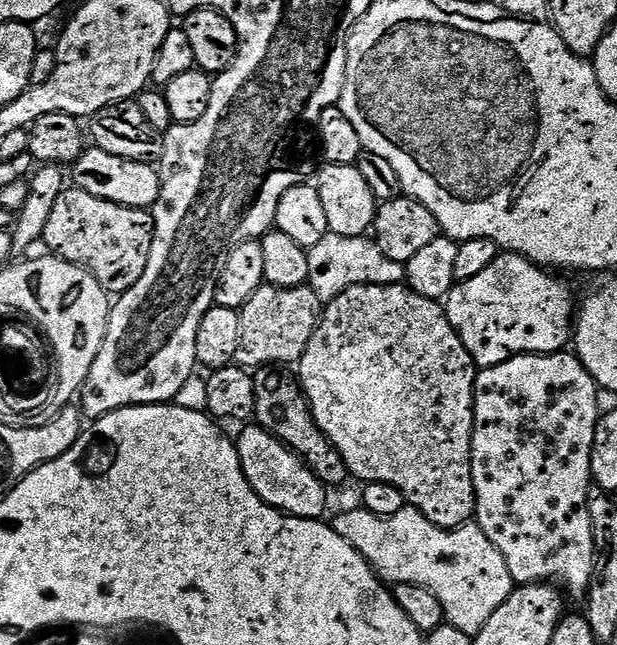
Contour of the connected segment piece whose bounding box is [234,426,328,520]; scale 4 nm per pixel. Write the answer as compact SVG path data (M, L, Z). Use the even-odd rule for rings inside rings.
M244 426L240 437L235 437L236 453L250 486L260 500L279 512L297 516L300 520L320 520L328 504L326 486L316 477L303 460L276 436L259 426Z

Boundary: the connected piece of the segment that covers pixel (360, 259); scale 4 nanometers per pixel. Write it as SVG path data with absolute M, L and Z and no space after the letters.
M328 233L307 253L310 262L308 284L322 302L330 302L354 285L368 283L396 286L406 278L405 267L394 262L375 241L366 236L351 237Z

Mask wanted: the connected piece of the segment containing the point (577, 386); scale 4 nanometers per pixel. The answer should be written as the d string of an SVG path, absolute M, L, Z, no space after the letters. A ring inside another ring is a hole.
M567 351L551 354L525 354L514 356L493 368L480 368L476 374L476 386L472 397L472 485L476 491L475 523L494 542L494 546L504 556L513 581L517 585L559 582L572 592L587 593L596 570L596 543L592 537L592 523L588 513L588 490L593 483L592 447L596 437L598 411L596 412L596 392L598 385L592 375L585 370L579 356Z

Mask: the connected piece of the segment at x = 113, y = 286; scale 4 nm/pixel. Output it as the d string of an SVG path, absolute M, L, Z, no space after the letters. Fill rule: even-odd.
M72 186L54 202L42 240L53 248L51 251L57 257L88 269L107 293L123 294L142 278L155 235L156 223L151 211L112 204Z

